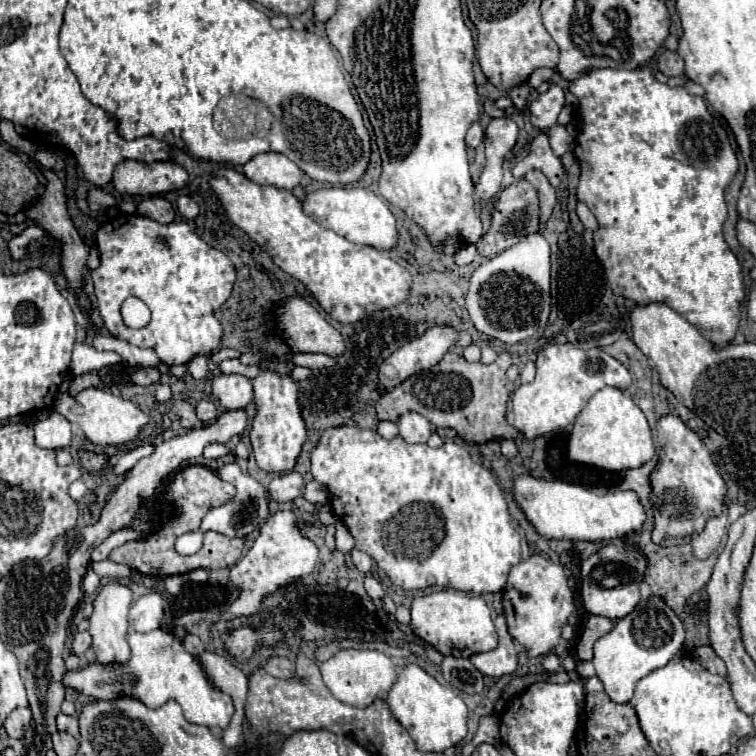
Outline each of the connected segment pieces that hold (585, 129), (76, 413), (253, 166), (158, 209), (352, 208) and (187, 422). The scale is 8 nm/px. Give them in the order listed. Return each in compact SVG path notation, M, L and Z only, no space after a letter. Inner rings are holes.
M638 67L638 69L630 69L630 71L626 71L626 69L588 71L588 73L580 75L578 79L570 81L568 91L578 97L576 115L582 121L582 131L578 133L576 145L574 145L574 155L580 163L578 199L590 207L590 211L594 213L594 217L598 221L598 229L594 231L594 251L604 265L604 273L606 273L606 279L610 279L612 293L616 297L630 299L636 305L664 303L670 309L674 309L676 313L680 313L688 323L692 323L716 347L724 347L736 335L740 315L742 315L742 303L746 299L742 267L740 267L736 255L726 245L724 235L722 235L722 225L726 221L725 190L732 183L734 173L738 171L738 157L730 145L726 123L718 115L710 113L710 109L706 107L706 101L702 97L690 95L684 87L668 87L668 85L658 83L654 77L654 71L650 67Z
M86 389L76 397L70 397L68 393L60 393L54 401L54 409L60 411L70 423L78 425L88 441L100 447L110 447L110 445L116 447L116 445L132 443L152 419L134 401L118 397L106 389Z
M262 153L244 165L244 175L258 185L274 185L278 189L294 189L300 185L302 171L282 153Z
M164 197L144 199L144 201L138 205L138 213L144 215L144 217L154 219L156 223L172 223L174 217L176 217L176 213L174 213L170 201L164 199Z
M322 187L308 193L302 199L302 209L308 217L318 221L322 227L332 229L334 233L346 237L358 245L372 245L378 249L392 249L398 239L396 219L390 213L388 205L372 191L362 187Z
M176 401L174 411L180 415L180 423L184 429L202 429L204 427L204 423L196 417L196 411L188 401Z

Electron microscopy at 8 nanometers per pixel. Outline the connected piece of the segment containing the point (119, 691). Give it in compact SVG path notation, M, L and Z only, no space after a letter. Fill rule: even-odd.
M154 629L150 633L136 633L128 631L128 645L132 657L126 663L90 663L84 669L66 671L62 677L62 685L70 687L86 697L94 697L96 701L116 701L120 697L132 697L142 701L146 707L156 709L168 699L176 699L184 711L184 717L190 723L204 725L204 727L220 727L226 729L232 715L234 703L230 695L222 691L214 691L200 667L200 661L190 655L182 641L176 639L172 633ZM126 681L126 687L124 687Z

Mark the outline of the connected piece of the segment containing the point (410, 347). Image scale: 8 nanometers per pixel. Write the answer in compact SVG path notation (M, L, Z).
M434 325L424 335L408 341L390 355L380 367L380 387L396 387L410 375L430 369L458 343L458 331L452 325Z

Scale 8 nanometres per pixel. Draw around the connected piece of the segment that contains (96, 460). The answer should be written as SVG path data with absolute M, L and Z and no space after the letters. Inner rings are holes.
M82 451L80 453L80 463L88 471L98 471L106 461L108 461L108 457L104 457L104 455L92 455L88 451Z

